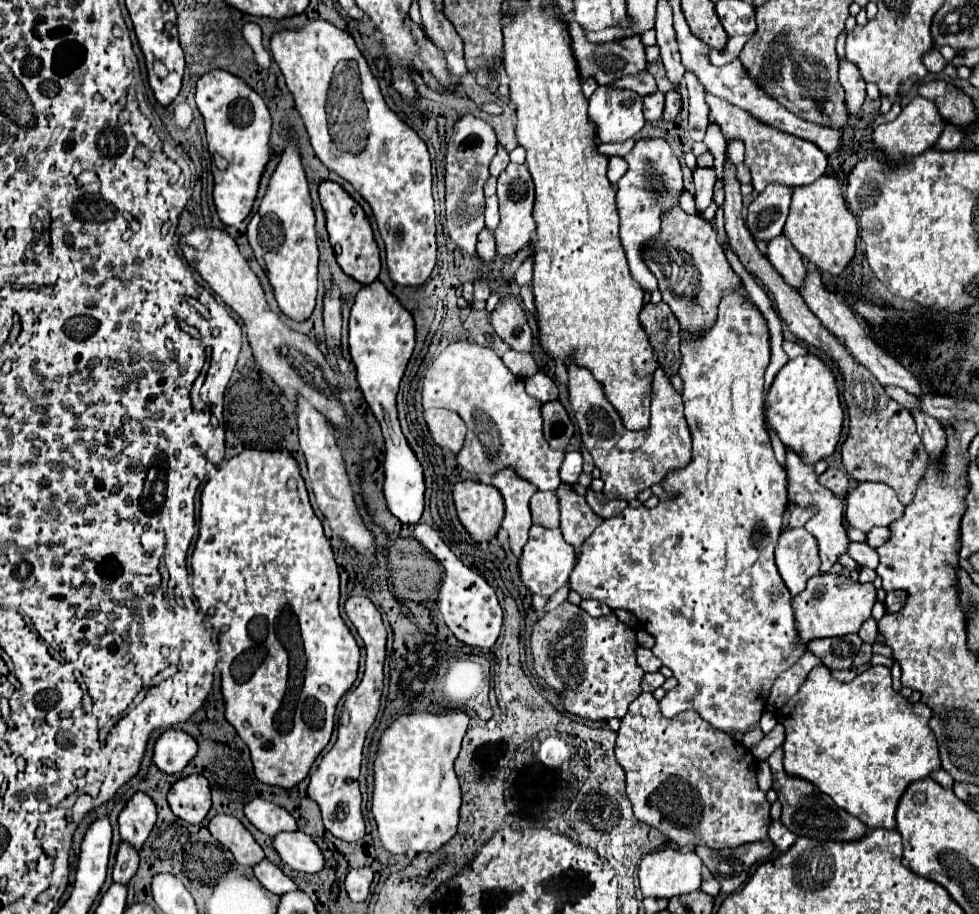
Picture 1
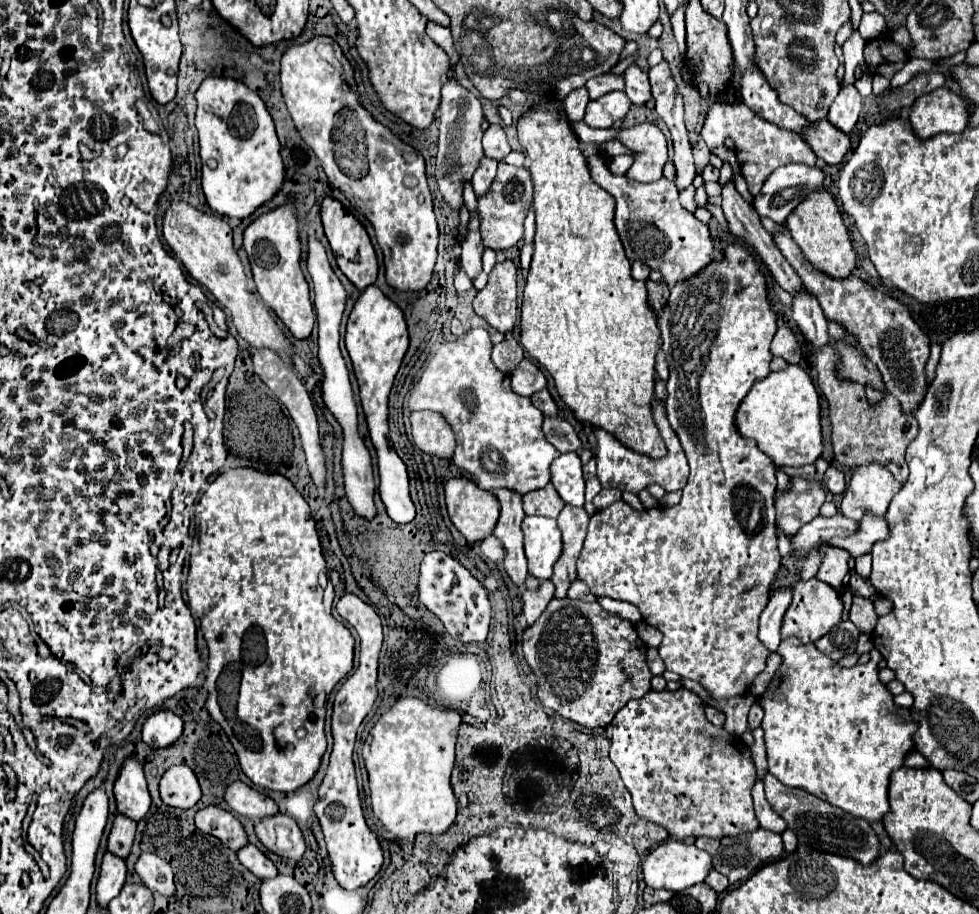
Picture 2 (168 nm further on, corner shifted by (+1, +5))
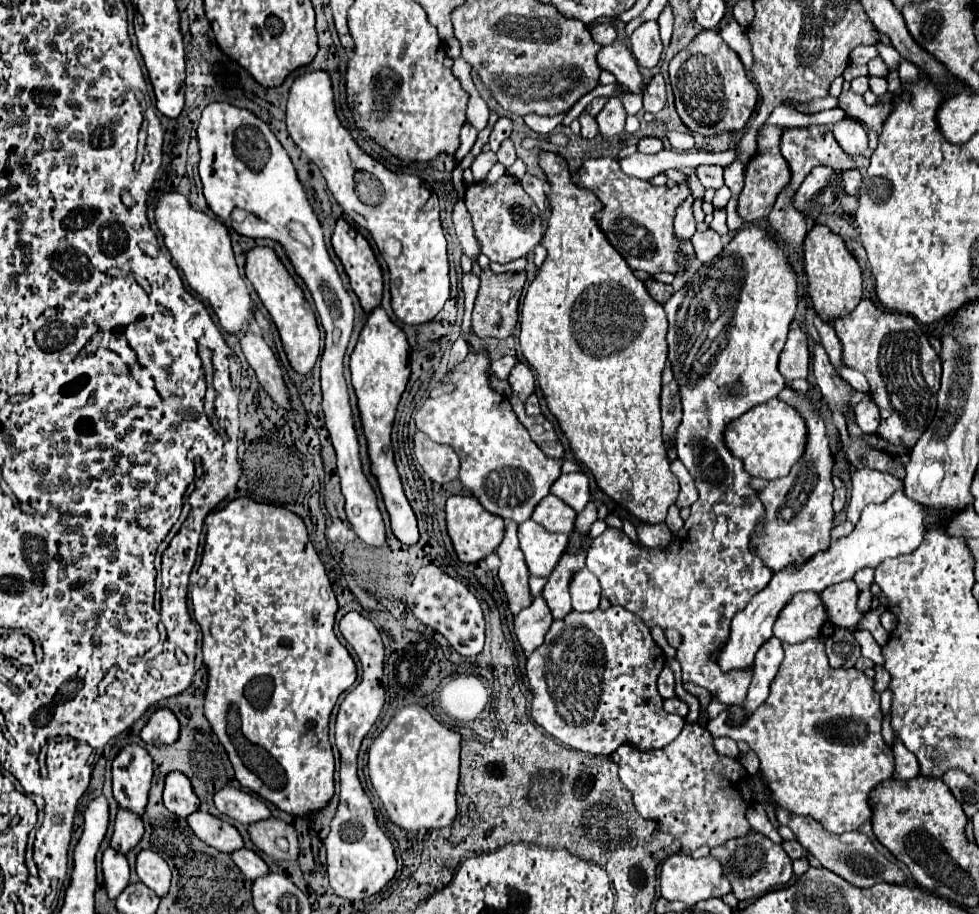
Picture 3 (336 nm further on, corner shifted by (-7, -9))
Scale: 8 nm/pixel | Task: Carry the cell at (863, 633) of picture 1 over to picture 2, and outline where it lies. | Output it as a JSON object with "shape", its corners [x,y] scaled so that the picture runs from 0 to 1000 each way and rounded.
{"shape":[[[872,652],[872,659],[870,659],[870,665],[868,665],[868,678],[876,685],[876,689],[880,694],[891,694],[893,685],[895,685],[895,670],[893,670],[893,661],[885,654],[878,654],[878,652]]]}

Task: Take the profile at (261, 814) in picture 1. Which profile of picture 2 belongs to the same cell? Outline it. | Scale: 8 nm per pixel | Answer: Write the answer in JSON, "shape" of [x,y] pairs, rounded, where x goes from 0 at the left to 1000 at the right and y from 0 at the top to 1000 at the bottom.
{"shape":[[[245,853],[237,856],[231,862],[231,877],[237,888],[251,893],[259,899],[268,897],[272,893],[282,893],[286,888],[284,880],[276,871],[270,871],[268,867],[255,862],[253,858],[249,858]]]}

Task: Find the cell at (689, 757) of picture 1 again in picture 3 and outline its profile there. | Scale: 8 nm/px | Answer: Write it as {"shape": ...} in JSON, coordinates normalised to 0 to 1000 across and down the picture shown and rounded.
{"shape":[[[701,792],[688,812],[684,812],[676,821],[664,821],[664,825],[656,825],[654,821],[648,821],[648,816],[633,816],[629,825],[633,827],[633,853],[646,867],[648,882],[654,893],[670,897],[676,910],[686,912],[697,921],[699,930],[707,932],[715,926],[729,928],[766,908],[762,886],[770,877],[770,871],[764,862],[764,845],[760,842],[756,832],[742,829],[729,823],[727,805],[721,796],[715,796],[713,792]]]}

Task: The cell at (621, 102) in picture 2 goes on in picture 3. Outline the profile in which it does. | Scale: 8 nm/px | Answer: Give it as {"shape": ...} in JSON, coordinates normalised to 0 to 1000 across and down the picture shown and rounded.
{"shape":[[[623,107],[609,127],[613,147],[619,151],[631,149],[637,142],[637,131],[639,131],[639,120],[631,107]]]}

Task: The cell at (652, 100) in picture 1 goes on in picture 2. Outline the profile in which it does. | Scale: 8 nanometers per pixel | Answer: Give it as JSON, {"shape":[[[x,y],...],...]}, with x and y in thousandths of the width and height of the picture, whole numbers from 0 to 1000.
{"shape":[[[646,70],[639,79],[639,103],[641,107],[646,109],[646,114],[650,116],[658,116],[662,109],[666,109],[666,101],[664,101],[664,88],[662,88],[662,81]]]}

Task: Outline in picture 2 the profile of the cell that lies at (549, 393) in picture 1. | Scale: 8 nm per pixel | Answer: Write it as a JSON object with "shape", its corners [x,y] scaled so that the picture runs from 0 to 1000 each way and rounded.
{"shape":[[[535,392],[525,405],[523,405],[523,425],[525,429],[533,433],[541,433],[545,429],[552,429],[558,425],[558,411],[539,394]]]}

